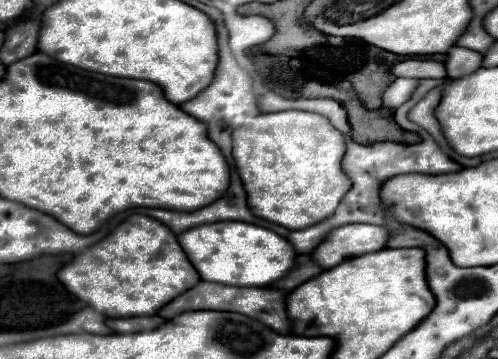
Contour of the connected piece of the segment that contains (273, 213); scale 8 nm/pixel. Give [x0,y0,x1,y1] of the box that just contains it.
[233,110,349,230]

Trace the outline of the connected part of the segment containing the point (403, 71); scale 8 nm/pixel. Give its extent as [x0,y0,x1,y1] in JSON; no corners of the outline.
[391,58,445,78]

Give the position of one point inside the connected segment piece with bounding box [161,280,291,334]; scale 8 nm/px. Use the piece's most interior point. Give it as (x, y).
(267, 305)

